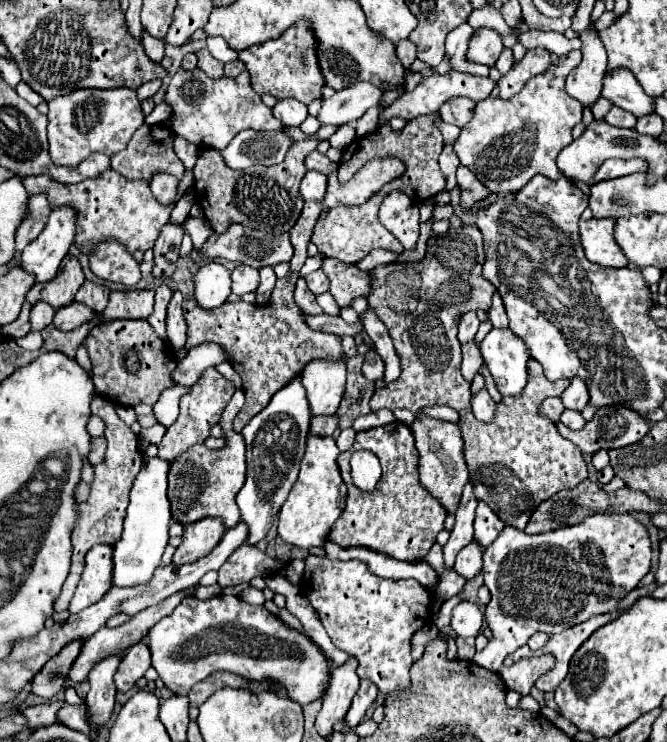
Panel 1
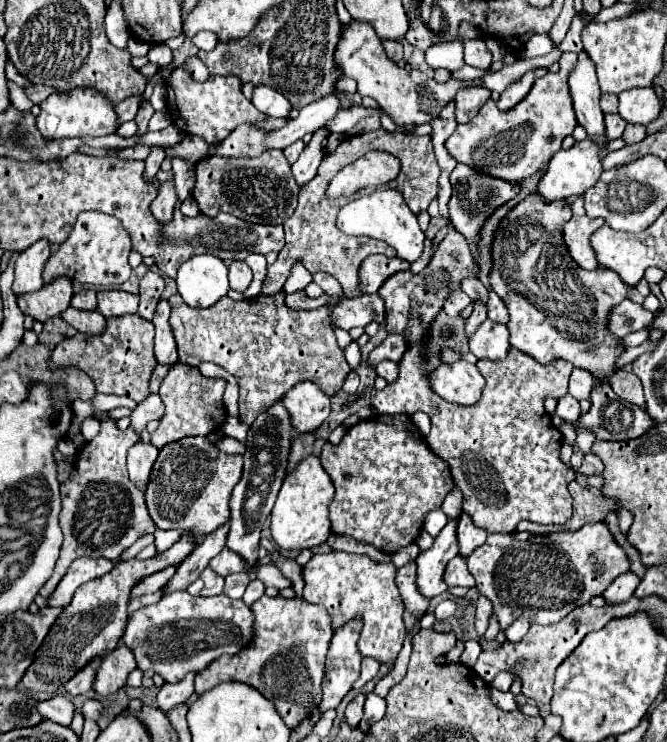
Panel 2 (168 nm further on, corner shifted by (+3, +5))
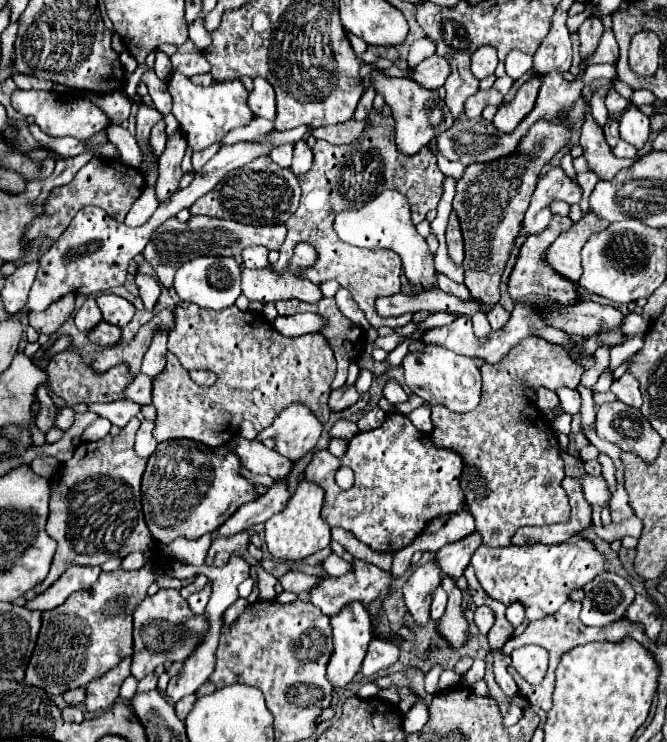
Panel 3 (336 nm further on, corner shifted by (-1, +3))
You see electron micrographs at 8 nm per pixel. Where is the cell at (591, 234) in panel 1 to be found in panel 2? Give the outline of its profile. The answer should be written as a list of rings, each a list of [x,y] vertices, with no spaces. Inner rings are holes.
[[[572,217],[564,225],[564,241],[570,249],[570,255],[582,269],[596,269],[596,251],[592,251],[590,237],[596,229],[604,225],[604,219],[588,219],[584,217]]]

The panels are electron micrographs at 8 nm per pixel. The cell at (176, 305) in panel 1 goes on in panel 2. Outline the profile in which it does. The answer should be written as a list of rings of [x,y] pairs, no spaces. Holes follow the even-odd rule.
[[[162,299],[158,303],[158,309],[152,319],[152,323],[156,327],[154,355],[156,355],[158,363],[176,363],[178,361],[178,347],[176,347],[168,319],[170,319],[170,303],[166,299]]]

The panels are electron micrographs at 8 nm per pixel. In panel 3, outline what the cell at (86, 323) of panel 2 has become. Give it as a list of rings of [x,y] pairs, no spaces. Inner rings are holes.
[[[102,321],[100,325],[96,325],[90,333],[88,339],[100,347],[110,347],[116,345],[122,339],[122,329],[116,325],[108,325],[106,321]]]

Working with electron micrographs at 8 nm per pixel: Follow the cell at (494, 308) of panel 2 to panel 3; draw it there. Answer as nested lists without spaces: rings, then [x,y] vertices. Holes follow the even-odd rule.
[[[494,305],[494,307],[492,307],[492,309],[490,309],[486,315],[488,315],[490,327],[492,327],[494,331],[498,331],[498,329],[500,329],[500,327],[502,327],[502,325],[508,321],[508,317],[510,317],[510,315],[508,315],[508,313],[502,309],[502,305]]]

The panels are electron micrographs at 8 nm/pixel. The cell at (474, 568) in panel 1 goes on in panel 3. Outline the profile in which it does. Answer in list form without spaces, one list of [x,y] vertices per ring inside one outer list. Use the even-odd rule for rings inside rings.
[[[444,577],[442,579],[442,587],[448,593],[448,605],[446,605],[446,611],[444,611],[442,619],[438,621],[436,629],[438,629],[440,637],[452,649],[460,649],[470,639],[468,619],[466,619],[464,609],[460,605],[462,603],[462,591],[454,585],[454,579],[450,579],[450,577]]]

